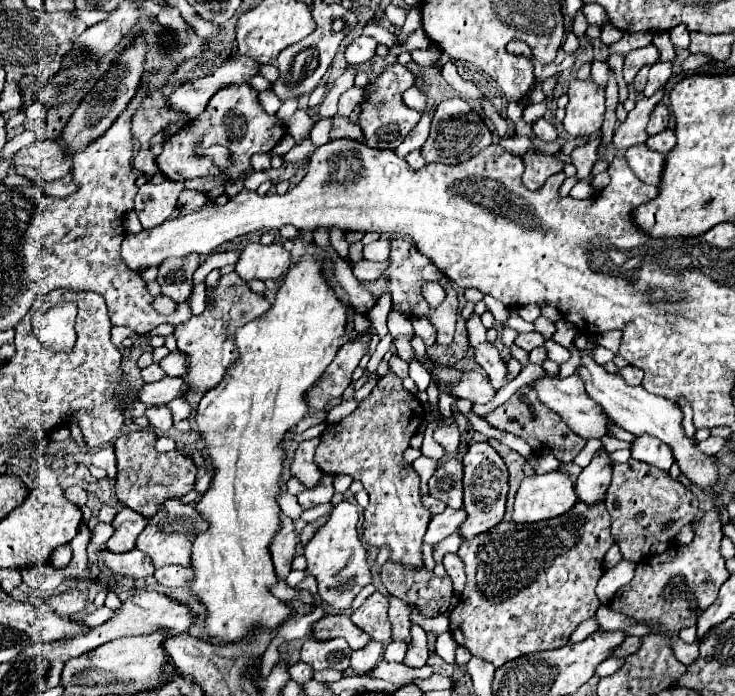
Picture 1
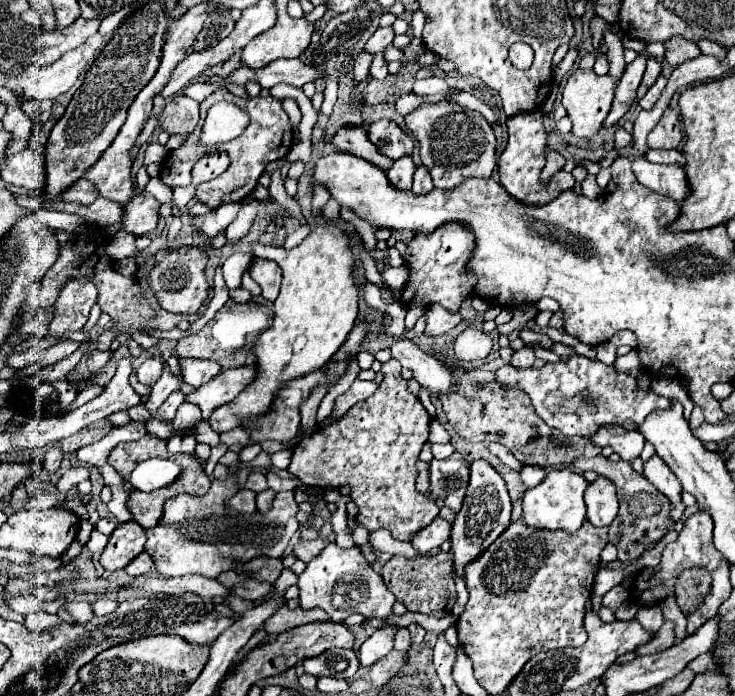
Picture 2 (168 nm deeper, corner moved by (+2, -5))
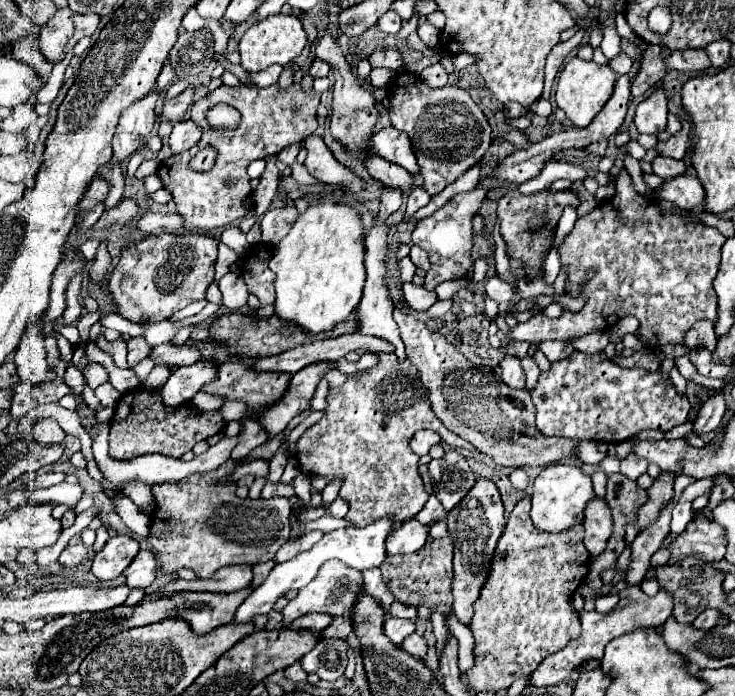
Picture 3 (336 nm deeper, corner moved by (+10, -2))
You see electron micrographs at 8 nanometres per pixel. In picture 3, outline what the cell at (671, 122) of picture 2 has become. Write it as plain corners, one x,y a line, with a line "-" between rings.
684,118
682,120
684,128
674,134
670,140
666,142
658,142
658,152
662,156
668,156
668,158
674,158
674,160
682,160
686,156
686,148
688,148
688,134
690,134
690,120

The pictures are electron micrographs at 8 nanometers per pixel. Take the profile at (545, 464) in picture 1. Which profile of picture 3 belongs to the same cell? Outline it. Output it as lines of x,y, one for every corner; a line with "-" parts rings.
516,468
512,474
510,474
510,482
516,490
526,490
530,480
528,480
528,474
522,470
522,468

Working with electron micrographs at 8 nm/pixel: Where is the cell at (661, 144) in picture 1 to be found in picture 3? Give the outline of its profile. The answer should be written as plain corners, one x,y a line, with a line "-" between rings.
666,156
654,158
652,168
654,168
654,172
656,172
660,178
664,178
664,180
682,176
682,174
686,172
686,164
684,164
682,160
672,160
672,158
666,158

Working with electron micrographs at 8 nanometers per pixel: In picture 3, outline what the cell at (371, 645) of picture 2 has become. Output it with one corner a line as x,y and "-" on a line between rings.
386,618
384,632
394,644
402,644
404,638
416,632
416,624
410,620
398,620
398,618

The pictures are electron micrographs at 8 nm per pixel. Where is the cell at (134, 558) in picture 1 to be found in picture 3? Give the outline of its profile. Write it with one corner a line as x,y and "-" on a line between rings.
140,550
136,554
136,558
132,560
132,564
126,568
124,576
126,576
126,584
130,588
148,588
156,574
158,574
158,562
156,562
156,556
150,552
150,550

